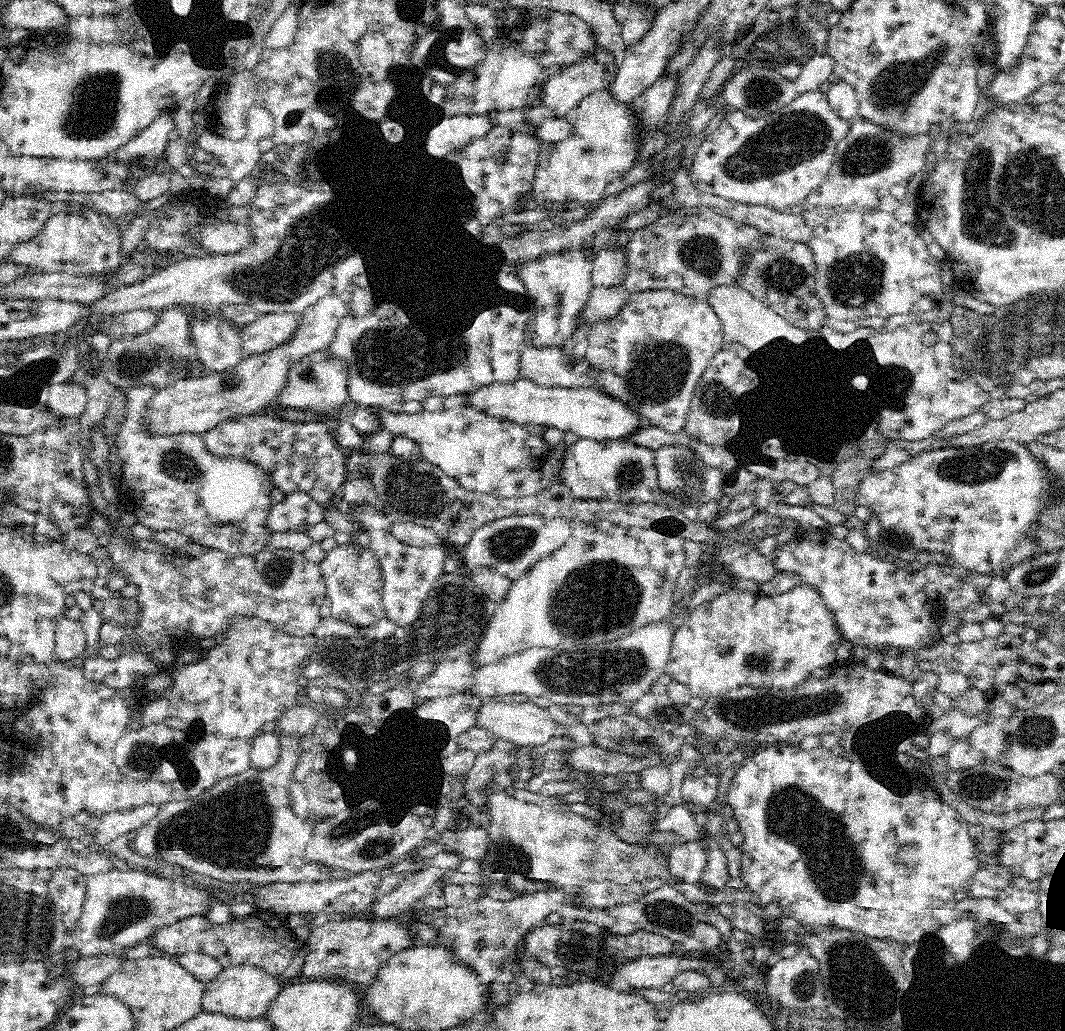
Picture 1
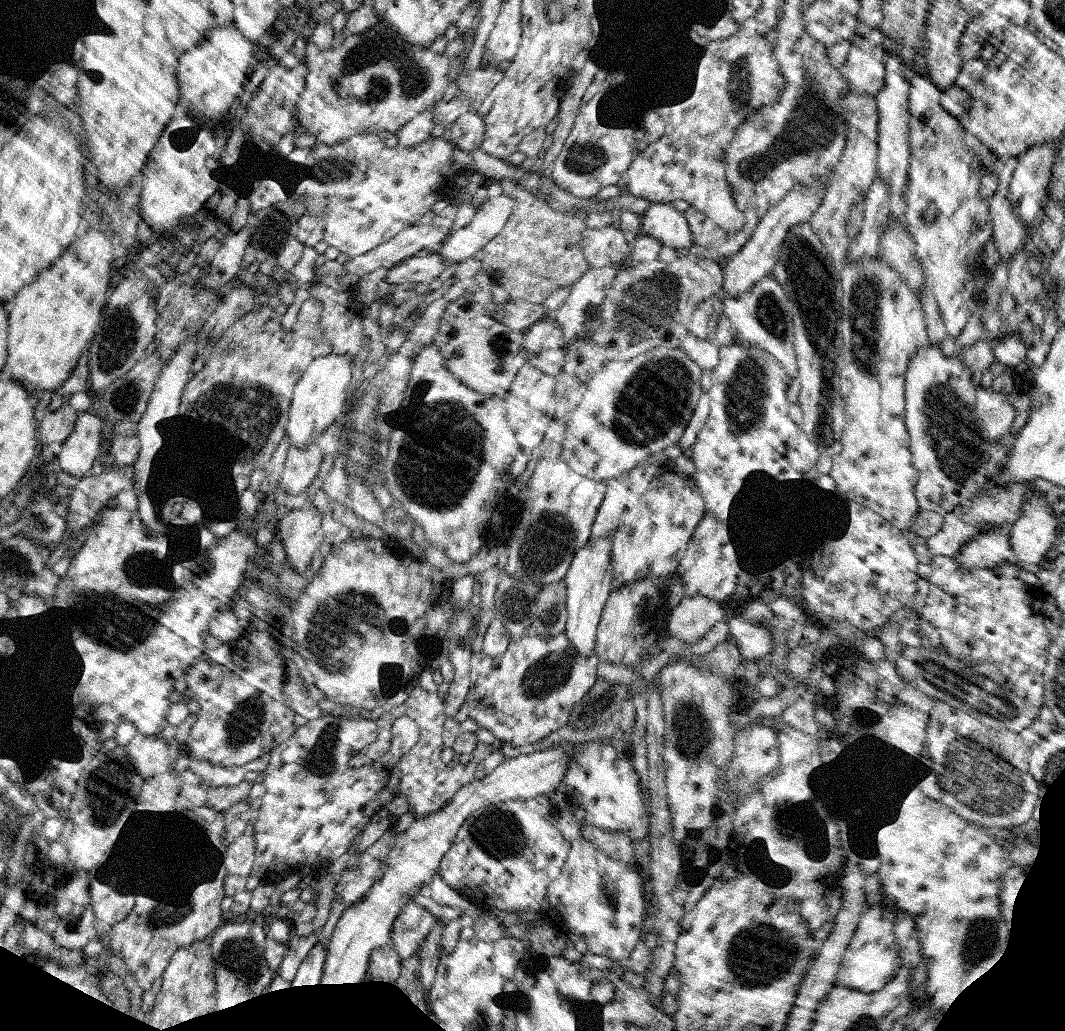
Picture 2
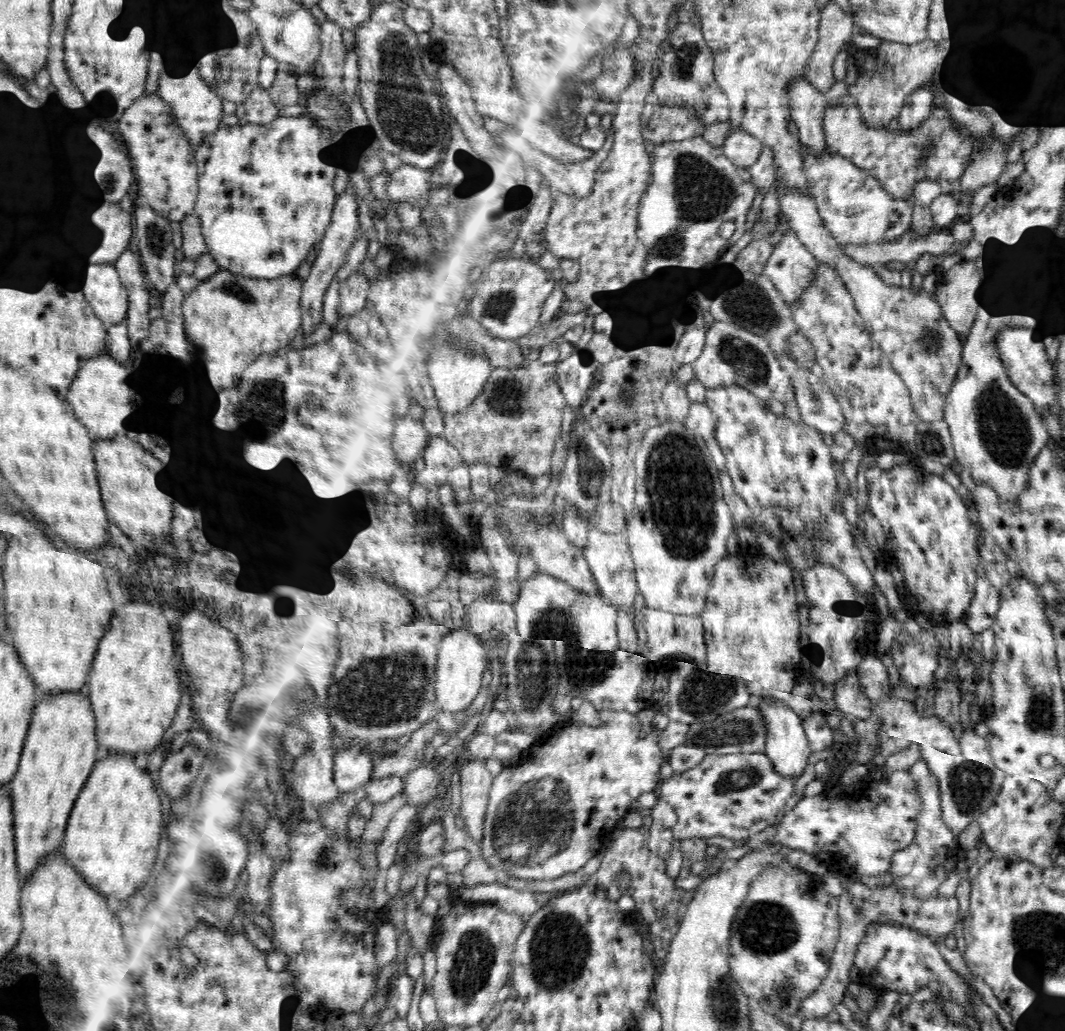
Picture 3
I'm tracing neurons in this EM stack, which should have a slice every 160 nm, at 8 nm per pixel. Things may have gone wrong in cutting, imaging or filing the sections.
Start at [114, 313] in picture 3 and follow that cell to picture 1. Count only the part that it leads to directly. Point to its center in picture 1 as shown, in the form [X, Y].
[244, 991]

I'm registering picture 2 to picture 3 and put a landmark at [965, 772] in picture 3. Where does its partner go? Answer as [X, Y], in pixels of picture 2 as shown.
[743, 754]

